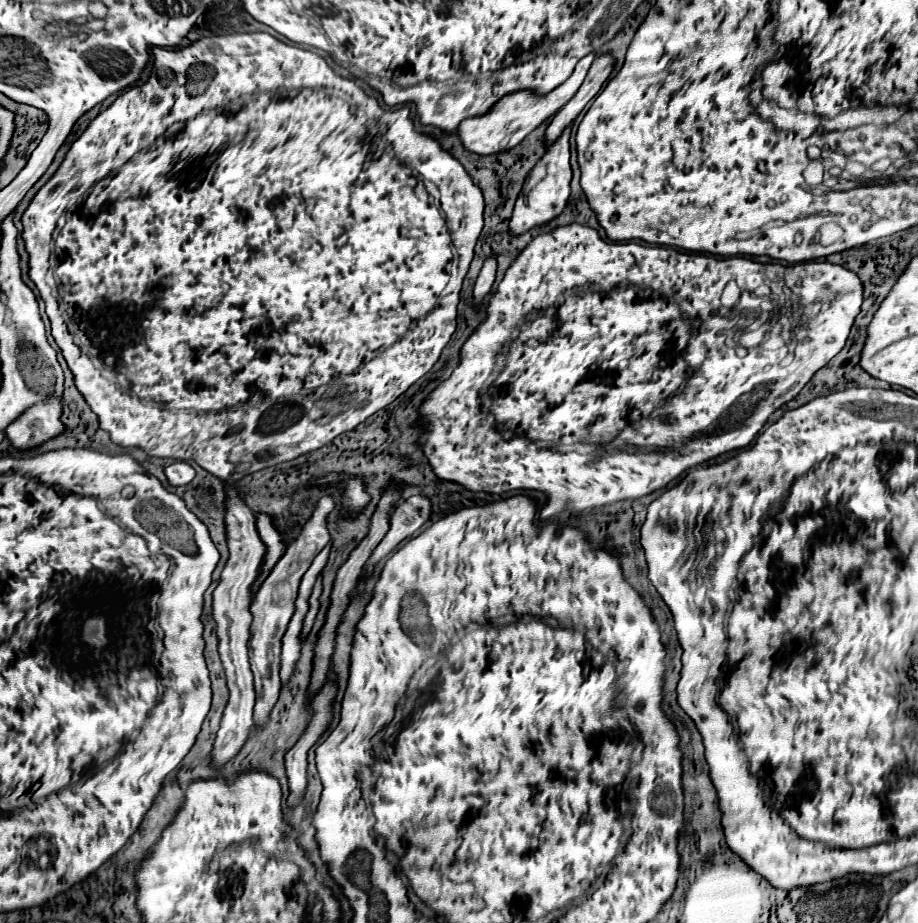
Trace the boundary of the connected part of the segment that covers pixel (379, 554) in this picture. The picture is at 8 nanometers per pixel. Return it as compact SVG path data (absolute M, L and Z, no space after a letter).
M414 495L404 499L390 519L390 531L380 541L380 545L372 551L374 555L368 559L366 569L372 569L380 559L384 559L398 543L402 543L406 537L412 537L428 519L432 513L432 503L424 495Z

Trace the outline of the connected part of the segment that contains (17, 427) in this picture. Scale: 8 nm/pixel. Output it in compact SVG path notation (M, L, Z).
M46 397L40 403L34 403L24 413L20 413L8 427L6 435L18 449L32 449L64 431L60 423L60 399Z

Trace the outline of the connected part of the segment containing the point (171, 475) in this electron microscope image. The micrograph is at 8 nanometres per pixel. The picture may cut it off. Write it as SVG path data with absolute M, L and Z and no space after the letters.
M176 461L176 463L172 463L172 465L168 465L168 467L164 469L170 485L186 485L186 483L190 483L194 478L194 469L184 462L185 461Z

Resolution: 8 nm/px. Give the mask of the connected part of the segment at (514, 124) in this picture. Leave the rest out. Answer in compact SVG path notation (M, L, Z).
M592 53L592 55L586 55L584 59L580 59L572 77L566 83L562 83L560 87L556 87L556 91L550 91L548 95L542 95L540 99L536 99L536 95L524 95L524 91L518 91L516 95L508 95L508 99L502 99L496 107L492 107L492 111L488 111L488 115L482 115L480 119L466 119L466 123L460 125L460 131L458 131L460 141L464 143L464 147L468 151L478 153L478 155L492 155L492 153L500 153L500 151L510 151L526 135L530 135L538 125L542 125L556 111L560 111L568 99L572 99L572 95L582 85L594 57L596 55Z

